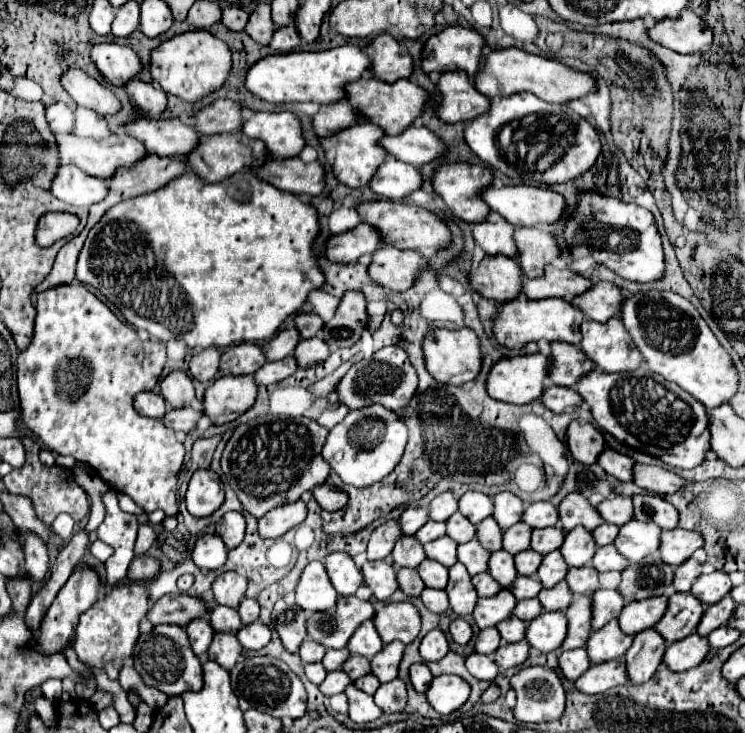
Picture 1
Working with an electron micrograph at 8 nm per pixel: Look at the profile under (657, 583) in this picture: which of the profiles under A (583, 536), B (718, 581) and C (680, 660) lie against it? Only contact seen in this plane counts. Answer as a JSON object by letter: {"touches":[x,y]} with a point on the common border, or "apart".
{"A":"apart","B":"apart","C":"apart"}

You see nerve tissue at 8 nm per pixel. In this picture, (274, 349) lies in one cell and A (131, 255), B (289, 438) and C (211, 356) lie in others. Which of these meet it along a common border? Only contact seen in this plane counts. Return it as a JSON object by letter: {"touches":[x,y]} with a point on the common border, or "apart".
{"A":{"touches":[270,337]},"B":"apart","C":"apart"}

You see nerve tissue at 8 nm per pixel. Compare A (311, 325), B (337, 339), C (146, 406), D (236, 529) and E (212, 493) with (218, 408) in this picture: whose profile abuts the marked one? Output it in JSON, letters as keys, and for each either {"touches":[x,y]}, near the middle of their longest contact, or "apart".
{"A":"apart","B":"apart","C":"apart","D":"apart","E":"apart"}

